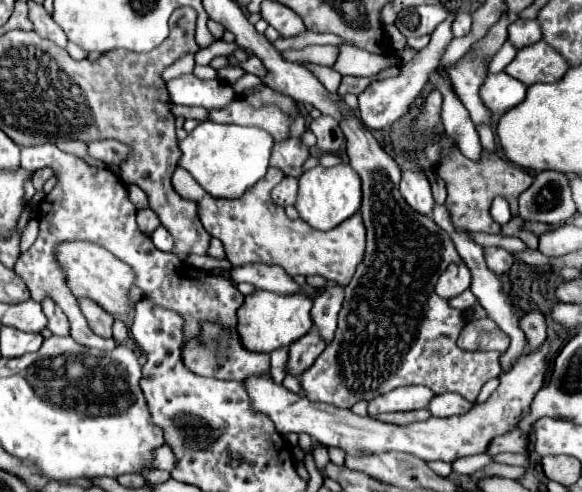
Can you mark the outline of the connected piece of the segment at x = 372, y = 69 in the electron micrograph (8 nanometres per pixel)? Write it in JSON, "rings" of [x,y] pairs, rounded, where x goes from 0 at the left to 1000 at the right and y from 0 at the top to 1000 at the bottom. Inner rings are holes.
{"rings":[[[588,91],[584,96],[584,112],[581,112],[581,124],[570,132],[581,148],[588,154],[624,154],[634,157],[653,148],[656,140],[663,136],[687,136],[694,128],[701,128],[704,120],[715,116],[718,104],[708,104],[708,100],[691,100],[684,104],[684,112],[643,112],[643,108],[632,108],[619,96],[595,96]]]}

